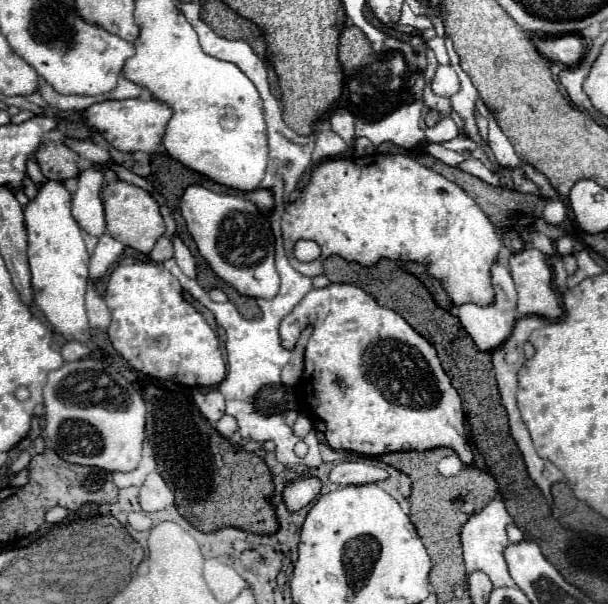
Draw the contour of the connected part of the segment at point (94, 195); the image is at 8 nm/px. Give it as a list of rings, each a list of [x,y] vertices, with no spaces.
[[[91,168],[91,170],[83,170],[77,180],[79,180],[79,188],[71,198],[73,218],[85,232],[99,238],[105,232],[105,216],[101,202],[103,174],[101,170]]]

